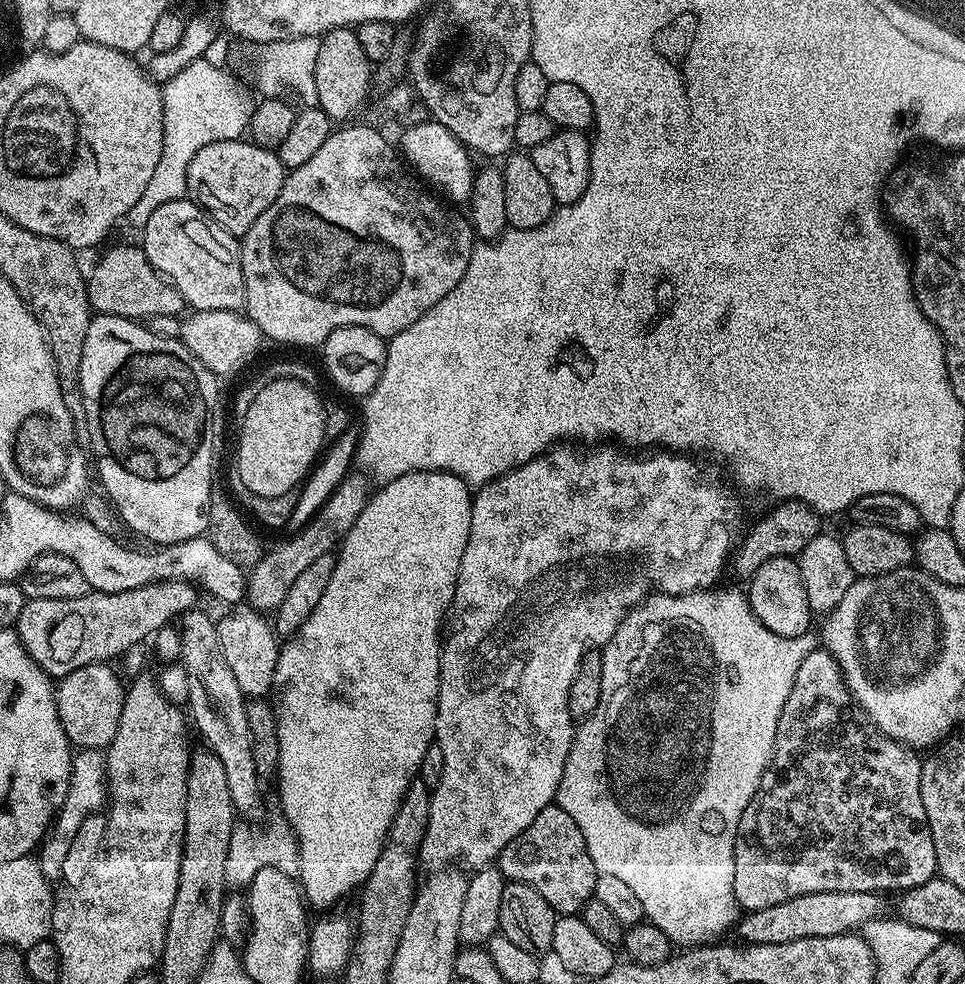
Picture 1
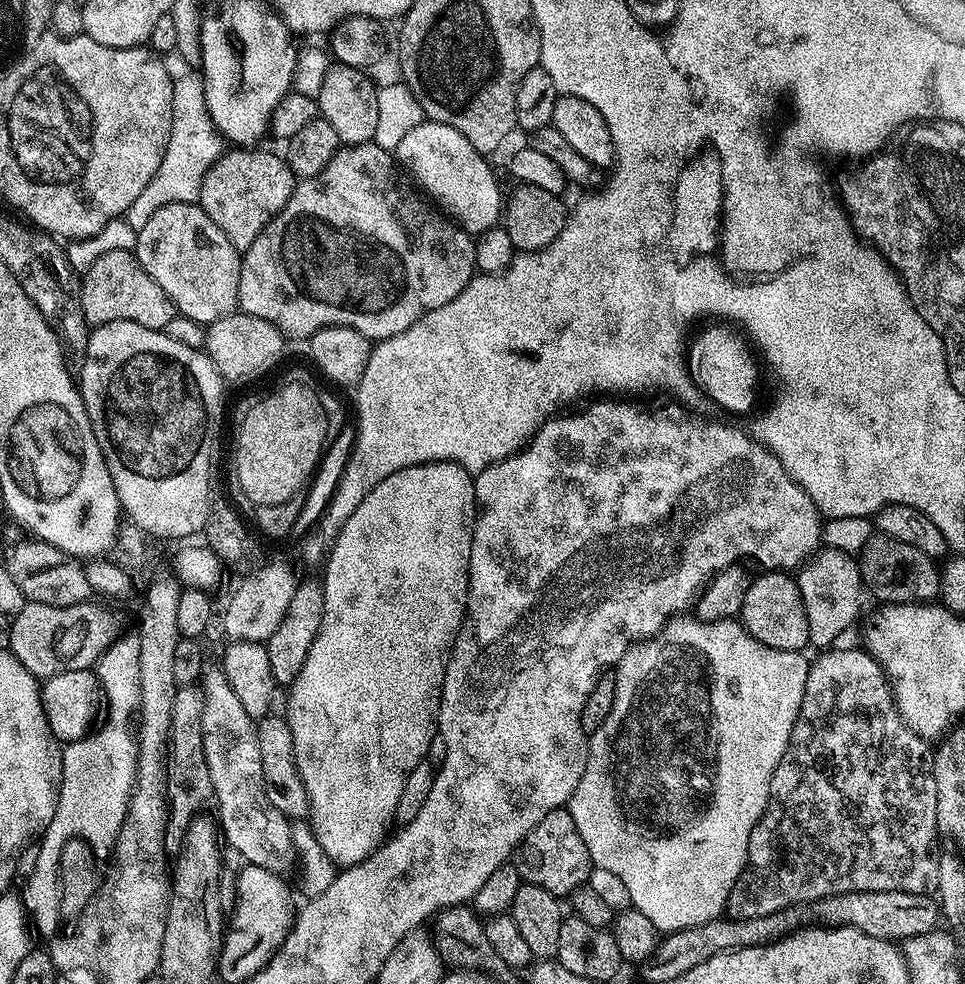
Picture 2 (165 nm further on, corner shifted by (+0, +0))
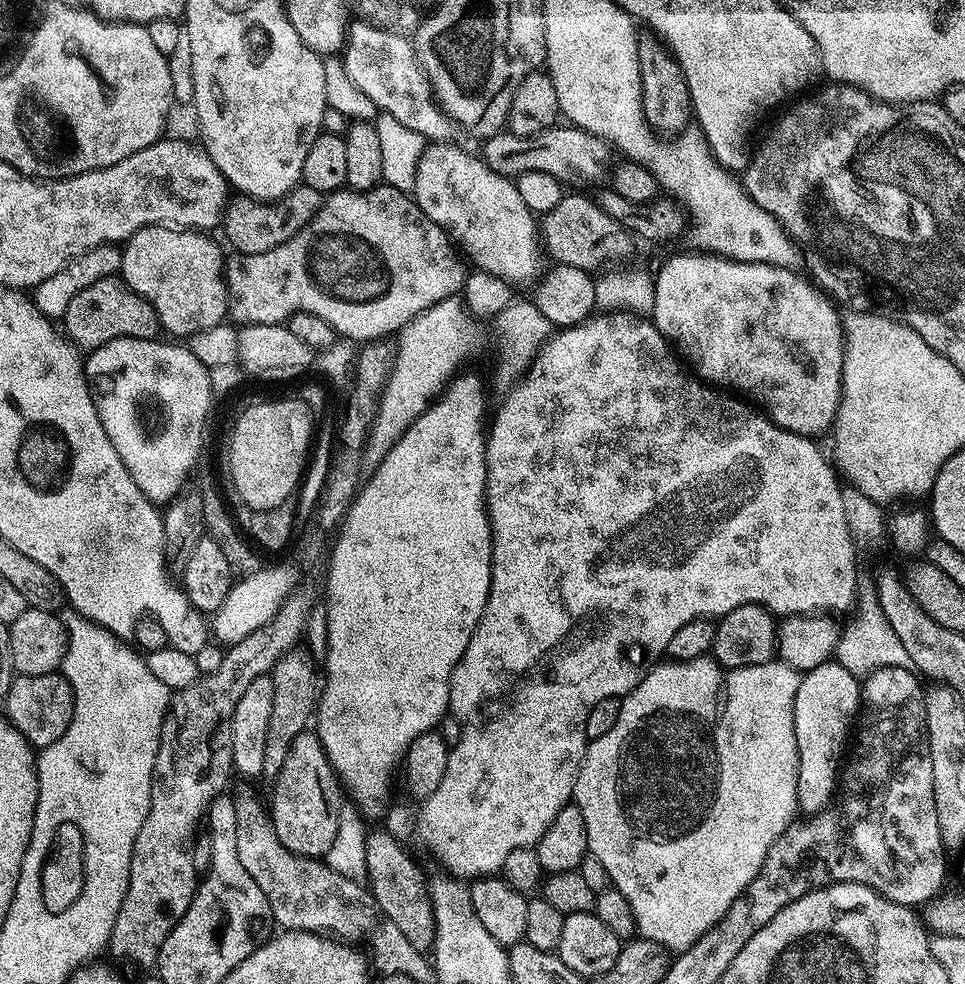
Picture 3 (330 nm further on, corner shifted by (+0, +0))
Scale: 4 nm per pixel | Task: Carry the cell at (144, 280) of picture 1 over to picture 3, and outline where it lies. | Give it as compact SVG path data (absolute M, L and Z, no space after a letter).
M103 276L98 282L86 286L82 294L77 294L70 306L66 306L62 328L68 339L80 350L97 348L114 338L155 340L162 332L154 306L116 276Z

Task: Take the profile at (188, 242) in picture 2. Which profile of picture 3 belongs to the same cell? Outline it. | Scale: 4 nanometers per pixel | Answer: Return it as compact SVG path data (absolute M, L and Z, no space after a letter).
M151 224L134 233L123 245L119 275L129 288L154 306L161 329L172 335L169 337L187 338L198 330L210 330L210 326L225 323L228 316L226 256L208 236L211 235L200 230L177 230L167 224Z

